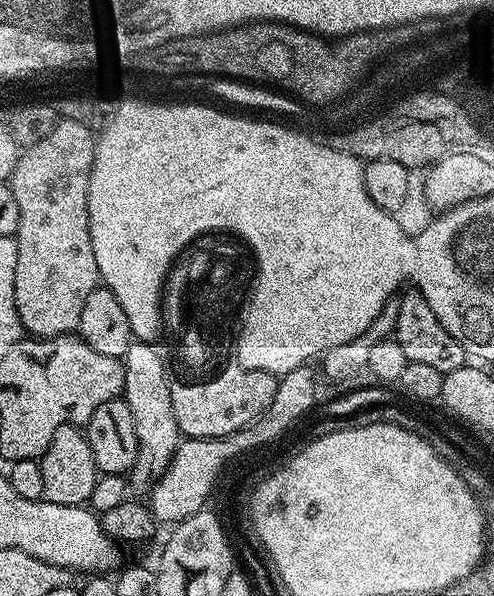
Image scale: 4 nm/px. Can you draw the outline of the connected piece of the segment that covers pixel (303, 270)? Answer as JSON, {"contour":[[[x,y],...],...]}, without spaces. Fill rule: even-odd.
{"contour":[[[149,104],[124,106],[113,116],[108,131],[103,135],[97,162],[90,168],[88,183],[86,206],[90,220],[92,255],[96,255],[96,267],[101,284],[110,289],[112,295],[116,295],[116,299],[120,299],[120,307],[124,307],[124,315],[128,315],[131,334],[140,341],[157,342],[156,279],[162,275],[167,263],[171,262],[175,250],[164,239],[160,239],[158,233],[172,233],[172,231],[198,233],[198,230],[210,229],[211,226],[231,226],[233,229],[241,230],[241,233],[246,234],[249,242],[256,247],[255,262],[259,267],[259,283],[252,298],[251,309],[245,316],[244,327],[240,327],[236,344],[233,346],[234,353],[238,356],[235,357],[237,364],[243,369],[275,375],[296,371],[296,367],[313,362],[313,357],[321,358],[329,349],[335,349],[352,339],[369,334],[370,324],[381,315],[383,305],[399,292],[398,280],[403,276],[402,257],[406,257],[408,233],[398,226],[399,218],[395,214],[386,213],[383,209],[378,209],[376,203],[372,203],[364,187],[363,168],[363,162],[352,154],[333,149],[321,140],[299,133],[297,129],[291,129],[270,119],[251,119],[245,115],[223,113],[222,110],[215,109],[213,104],[207,109],[177,108],[174,104],[169,108],[159,108]]]}

